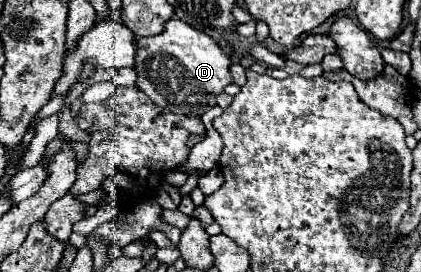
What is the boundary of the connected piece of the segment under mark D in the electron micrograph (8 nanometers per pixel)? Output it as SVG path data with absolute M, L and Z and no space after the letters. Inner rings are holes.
M180 20L166 22L166 30L158 36L138 40L138 88L160 108L170 108L174 114L200 118L208 106L216 106L216 96L232 84L230 64L230 56L224 54L214 38Z

